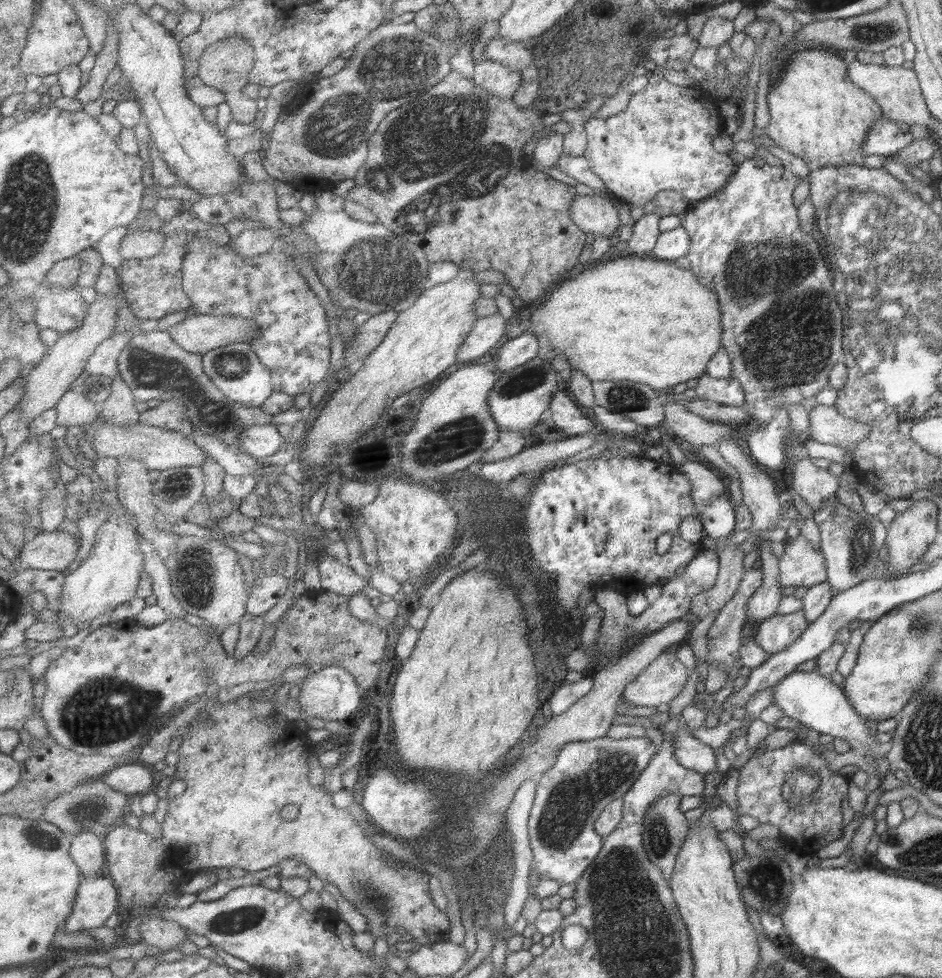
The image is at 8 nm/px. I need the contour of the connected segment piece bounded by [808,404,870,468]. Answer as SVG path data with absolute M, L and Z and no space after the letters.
M816 404L808 412L809 439L821 444L838 446L845 452L843 466L852 468L851 444L859 444L870 431L868 424L851 420L839 414L835 407Z

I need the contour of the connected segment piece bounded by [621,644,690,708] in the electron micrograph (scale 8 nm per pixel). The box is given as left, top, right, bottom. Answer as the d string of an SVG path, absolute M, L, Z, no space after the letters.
M678 644L667 648L649 662L635 679L625 685L622 699L625 704L639 707L657 707L669 702L686 683L689 670L675 657Z

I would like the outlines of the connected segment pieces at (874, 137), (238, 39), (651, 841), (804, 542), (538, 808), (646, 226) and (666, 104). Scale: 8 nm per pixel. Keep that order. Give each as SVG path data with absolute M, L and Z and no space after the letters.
M883 116L870 127L865 135L862 145L863 157L869 155L895 157L901 148L914 141L910 132L901 132L895 123Z
M233 36L219 40L205 48L200 62L200 77L205 85L222 90L226 94L226 98L228 98L226 102L231 106L233 119L241 125L257 122L259 104L244 96L244 89L249 86L250 76L256 65L255 56L257 56L256 49L252 44L249 44L243 36Z
M663 793L661 797L657 797L655 803L649 805L649 810L645 812L644 816L644 846L648 859L661 871L663 879L669 884L673 867L675 866L675 857L677 851L681 849L685 836L687 834L687 820L683 815L684 812L679 810L679 800L681 795L679 793Z
M802 535L784 541L783 555L778 559L779 587L809 587L826 581L824 557L813 549L813 545Z
M629 736L615 740L602 737L592 741L565 744L557 756L555 766L540 777L537 788L529 820L530 842L534 857L531 870L537 870L545 879L558 880L562 885L579 882L604 844L604 838L595 829L597 816L600 816L600 812L613 802L613 799L622 797L623 793L636 782L636 778L644 767L648 766L649 759L655 752L655 746L649 740L649 736Z
M643 214L634 222L632 234L627 241L625 254L631 257L651 257L652 248L659 236L657 214Z
M657 71L647 78L648 84L628 99L625 110L605 120L591 117L585 122L585 159L589 161L589 168L618 202L633 206L643 206L662 190L678 192L691 202L708 199L731 180L736 165L730 154L721 154L712 148L712 140L722 132L725 120L718 110L719 101L695 85L682 88L669 84Z

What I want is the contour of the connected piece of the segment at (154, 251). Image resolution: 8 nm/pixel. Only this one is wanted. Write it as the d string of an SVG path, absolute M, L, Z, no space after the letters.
M161 229L129 233L121 243L123 258L125 260L141 260L155 256L165 247L166 240L167 234Z

